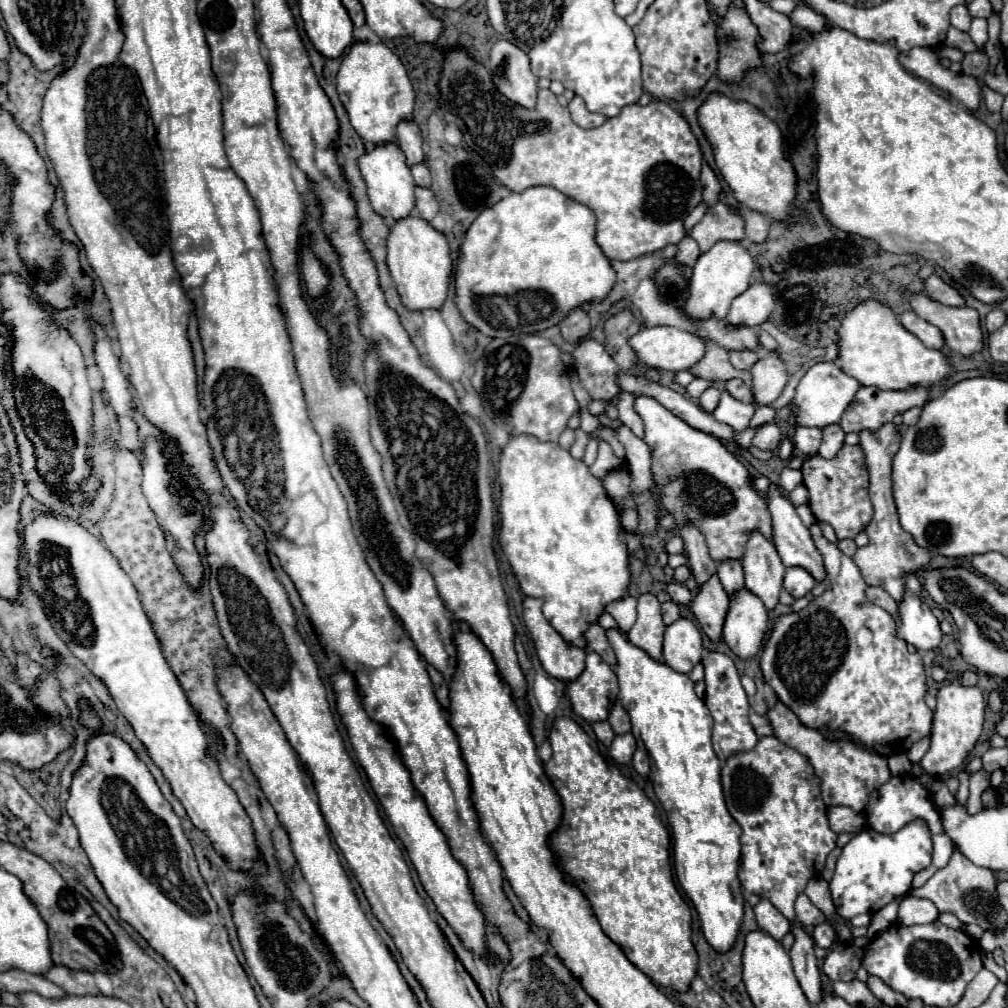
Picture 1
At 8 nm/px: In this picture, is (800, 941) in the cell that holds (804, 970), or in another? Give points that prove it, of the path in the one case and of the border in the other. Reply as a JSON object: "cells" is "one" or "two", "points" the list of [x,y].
{"cells":"one","points":[[796,956]]}

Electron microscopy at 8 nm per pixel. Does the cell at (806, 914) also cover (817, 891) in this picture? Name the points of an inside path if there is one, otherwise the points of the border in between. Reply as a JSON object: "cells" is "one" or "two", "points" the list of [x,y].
{"cells":"two","points":[[804,893],[819,910],[826,914],[828,920]]}

